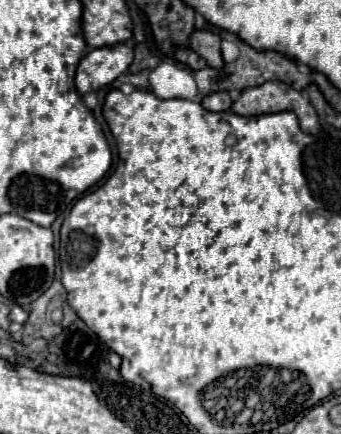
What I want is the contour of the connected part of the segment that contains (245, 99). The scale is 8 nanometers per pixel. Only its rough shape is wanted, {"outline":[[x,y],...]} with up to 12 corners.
{"outline":[[281,81],[241,91],[237,115],[293,111],[307,133],[321,131],[307,97]]}

